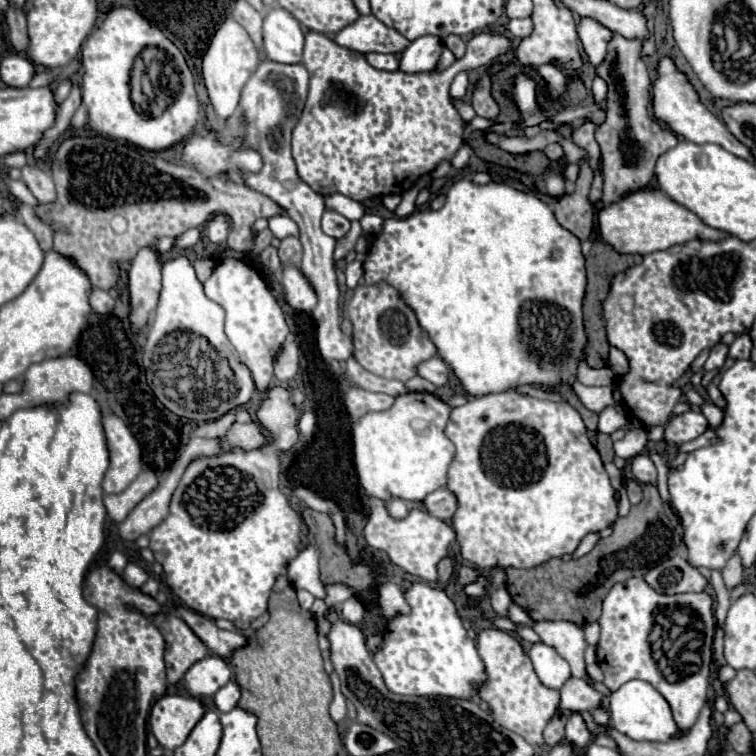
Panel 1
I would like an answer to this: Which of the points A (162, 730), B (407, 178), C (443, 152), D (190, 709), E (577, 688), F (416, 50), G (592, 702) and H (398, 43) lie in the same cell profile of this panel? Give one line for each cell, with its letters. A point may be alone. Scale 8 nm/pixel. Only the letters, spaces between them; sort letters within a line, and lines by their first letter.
A D
B C
E G
F
H

